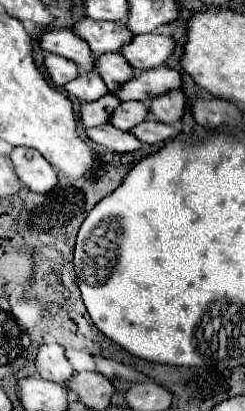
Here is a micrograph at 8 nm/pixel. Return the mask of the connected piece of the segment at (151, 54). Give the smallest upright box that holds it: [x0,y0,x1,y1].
[121,34,175,70]

